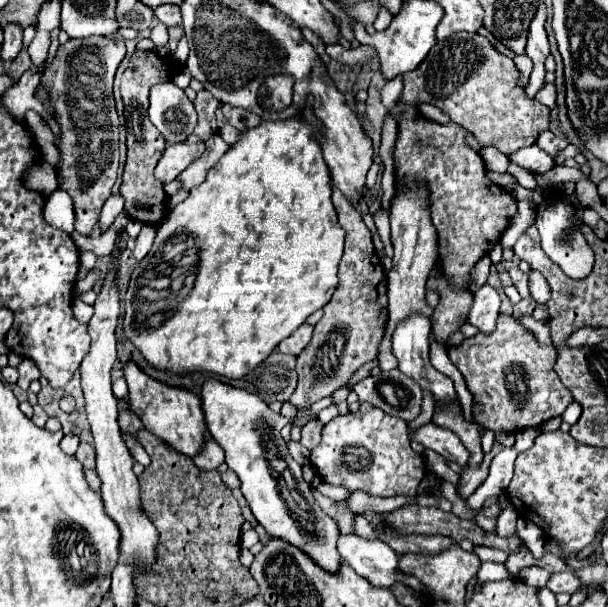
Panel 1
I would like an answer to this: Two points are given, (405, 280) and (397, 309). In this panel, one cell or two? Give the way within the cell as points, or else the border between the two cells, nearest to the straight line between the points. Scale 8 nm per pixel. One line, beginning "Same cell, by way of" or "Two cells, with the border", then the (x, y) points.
Same cell, by way of (404, 295)

